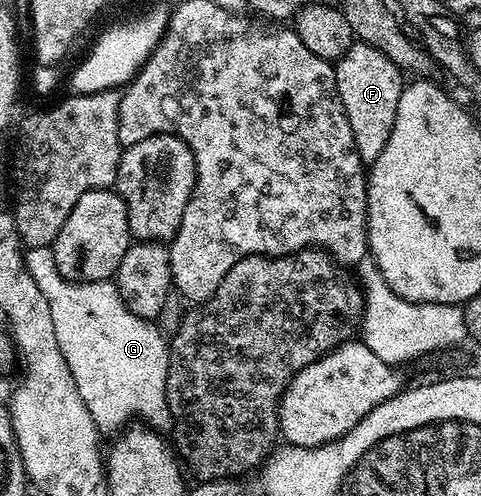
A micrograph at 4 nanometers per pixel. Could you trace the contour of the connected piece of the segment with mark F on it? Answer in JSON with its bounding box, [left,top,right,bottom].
[334,42,406,166]

